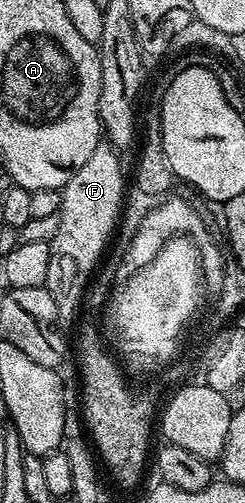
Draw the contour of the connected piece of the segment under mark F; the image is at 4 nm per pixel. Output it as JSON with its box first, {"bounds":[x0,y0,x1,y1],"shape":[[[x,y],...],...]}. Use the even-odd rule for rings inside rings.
{"bounds":[45,142,125,318],"shape":[[[101,142],[97,150],[89,154],[85,166],[81,166],[61,190],[59,225],[57,234],[53,234],[49,242],[49,274],[45,285],[53,302],[57,302],[60,317],[68,318],[78,310],[83,291],[91,280],[91,271],[98,266],[111,236],[113,240],[116,235],[125,199],[123,164],[119,156],[110,143]]]}

